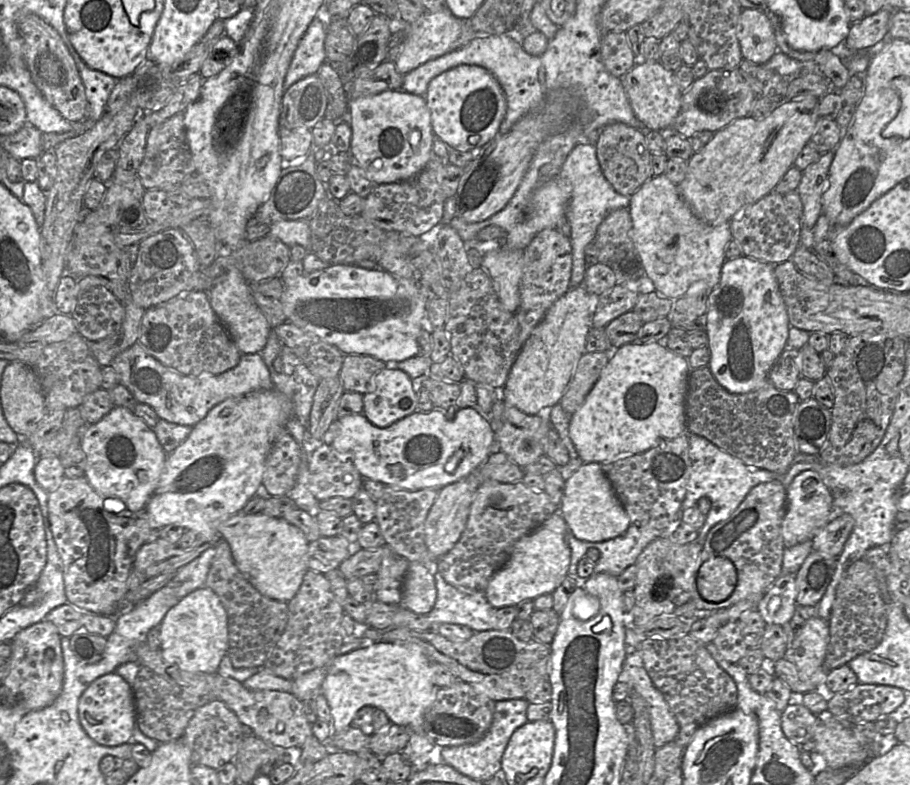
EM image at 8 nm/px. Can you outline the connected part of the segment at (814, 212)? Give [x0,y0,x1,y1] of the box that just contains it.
[796,151,834,248]

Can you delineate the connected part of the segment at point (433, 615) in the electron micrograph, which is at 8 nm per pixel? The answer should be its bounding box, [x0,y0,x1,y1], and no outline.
[427,571,496,632]

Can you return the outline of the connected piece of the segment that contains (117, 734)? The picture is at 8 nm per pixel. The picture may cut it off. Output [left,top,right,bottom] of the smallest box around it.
[78,672,136,746]

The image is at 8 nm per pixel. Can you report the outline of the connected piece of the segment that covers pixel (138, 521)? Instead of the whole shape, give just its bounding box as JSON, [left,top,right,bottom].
[48,476,160,617]

